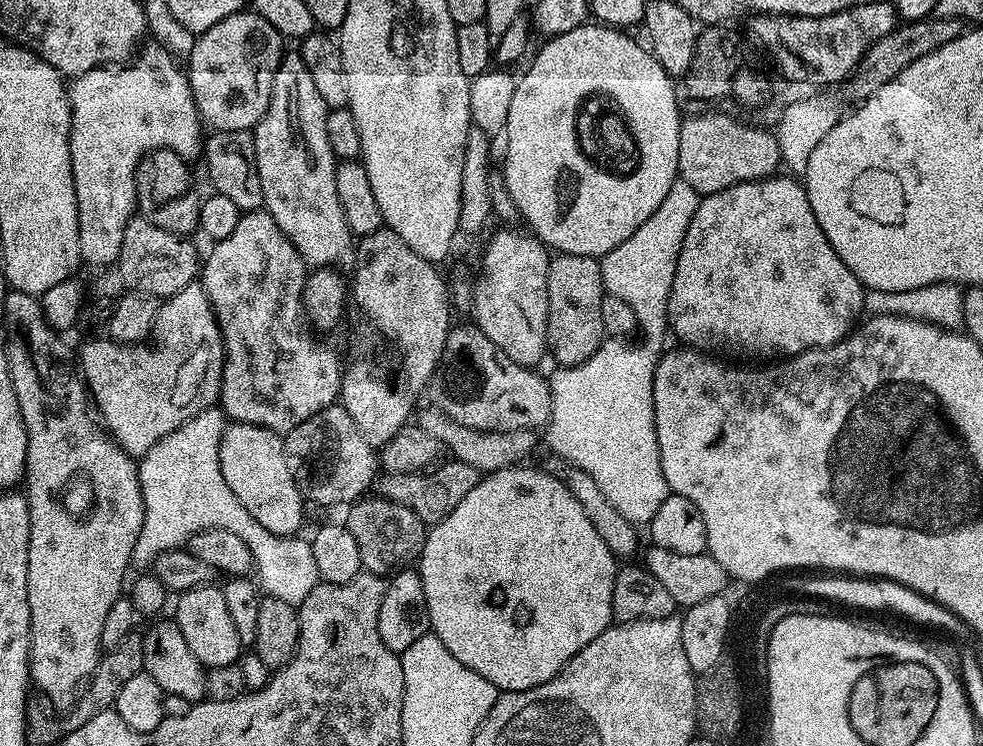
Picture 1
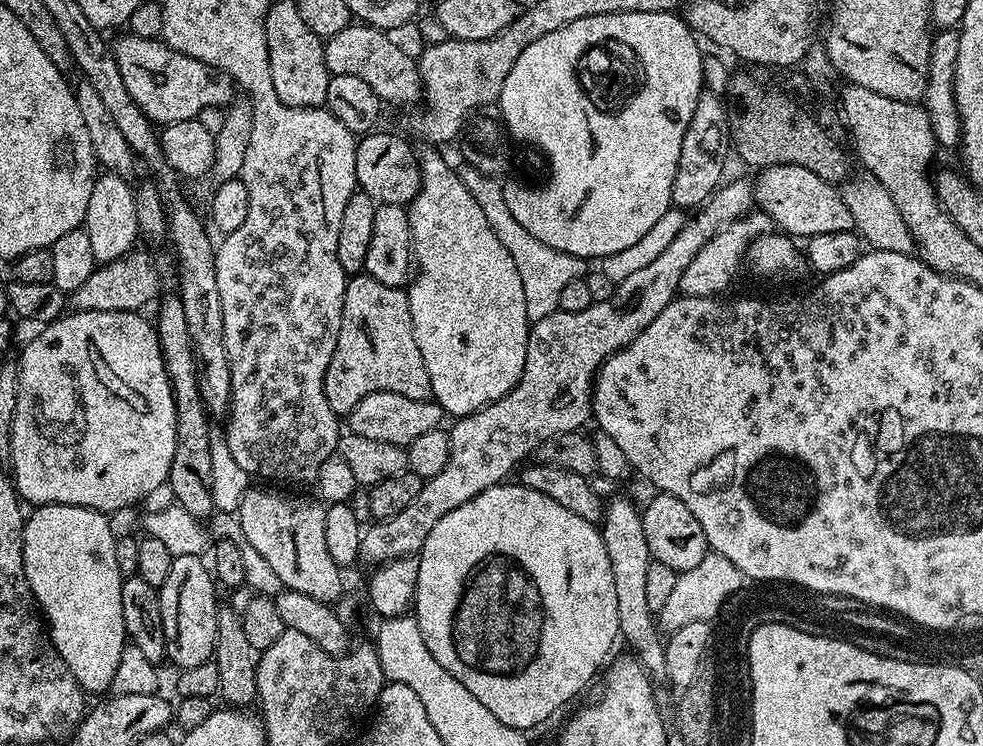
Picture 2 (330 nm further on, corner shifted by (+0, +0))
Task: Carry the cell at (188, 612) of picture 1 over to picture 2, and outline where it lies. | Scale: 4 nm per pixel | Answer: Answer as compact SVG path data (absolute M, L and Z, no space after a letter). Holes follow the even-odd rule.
M200 556L178 557L173 559L170 574L166 582L158 590L162 606L162 630L164 631L164 651L167 659L176 663L177 669L190 666L202 666L202 662L212 659L212 651L216 649L216 631L218 630L218 614L220 608L216 604L218 585L210 571L209 565L204 564Z

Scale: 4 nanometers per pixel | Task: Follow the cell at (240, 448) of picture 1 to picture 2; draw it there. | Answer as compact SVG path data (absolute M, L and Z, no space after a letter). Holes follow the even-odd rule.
M249 487L238 513L240 535L243 543L254 546L266 558L287 591L310 594L310 598L318 598L318 602L332 604L342 595L342 570L326 550L325 505L312 500Z

